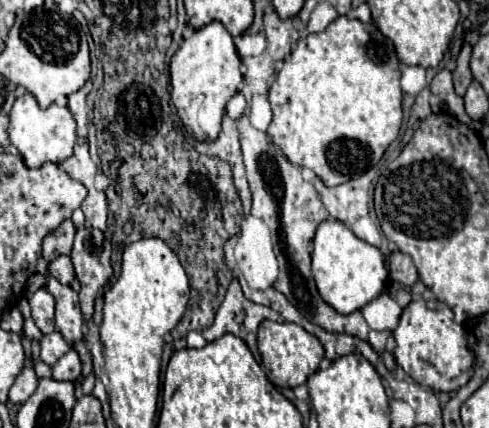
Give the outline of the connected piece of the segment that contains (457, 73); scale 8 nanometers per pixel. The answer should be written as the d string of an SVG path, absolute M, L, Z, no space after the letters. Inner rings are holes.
M465 42L463 48L461 48L461 52L459 52L459 58L457 58L457 68L453 70L453 86L455 86L455 92L459 96L465 94L467 86L473 80L471 70L469 70L469 56L471 56L471 46Z

